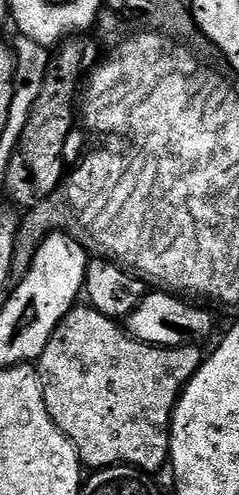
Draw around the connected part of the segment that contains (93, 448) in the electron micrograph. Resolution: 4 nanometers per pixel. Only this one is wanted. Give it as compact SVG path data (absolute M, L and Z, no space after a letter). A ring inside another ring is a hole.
M76 305L59 321L59 327L53 332L49 344L43 349L43 355L37 360L37 373L39 383L43 389L45 408L53 420L53 424L57 424L57 428L61 428L61 432L73 444L73 448L79 454L80 463L84 467L91 466L92 471L103 470L107 466L133 466L136 470L144 472L159 470L162 466L164 469L169 462L171 417L175 411L175 406L179 402L179 395L183 393L183 389L187 387L191 377L199 371L199 365L203 363L205 357L204 351L201 352L199 349L200 347L195 344L186 346L150 346L144 342L138 342L136 338L127 333L126 329L116 319L105 317L101 312L91 309L90 305Z

